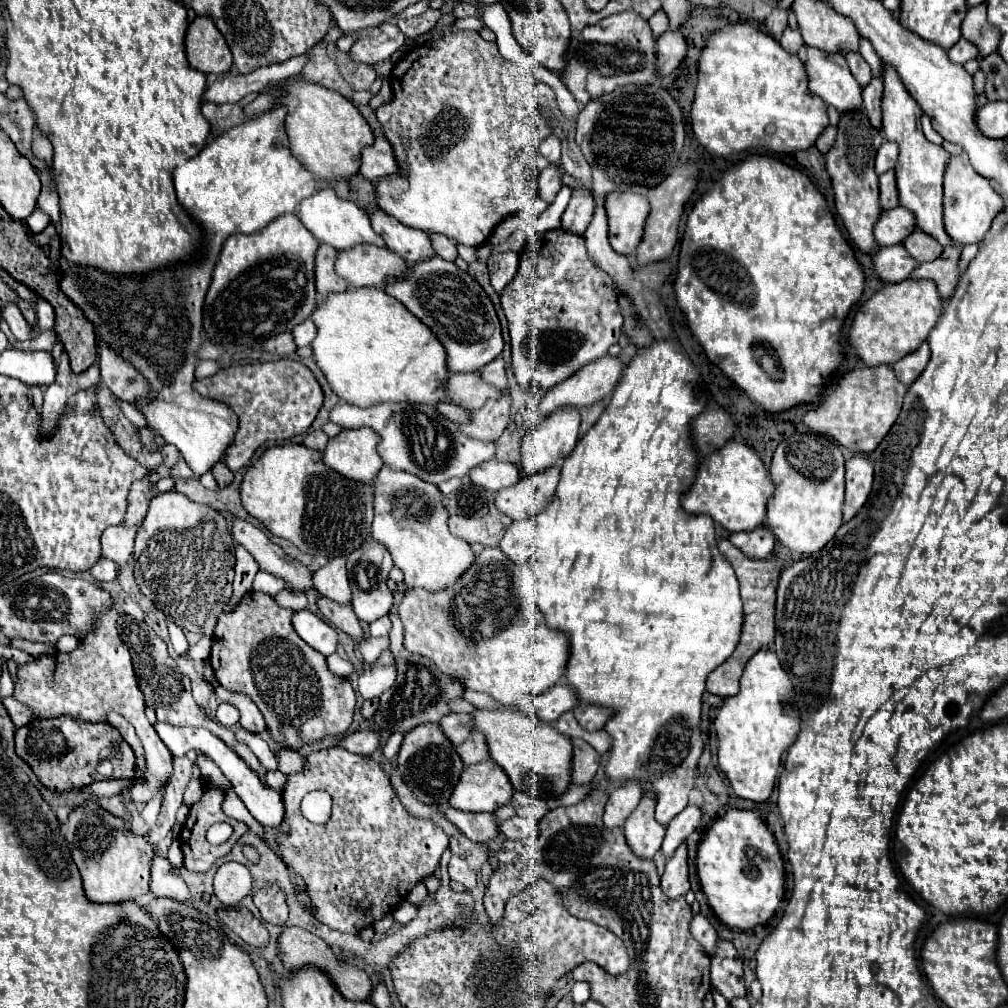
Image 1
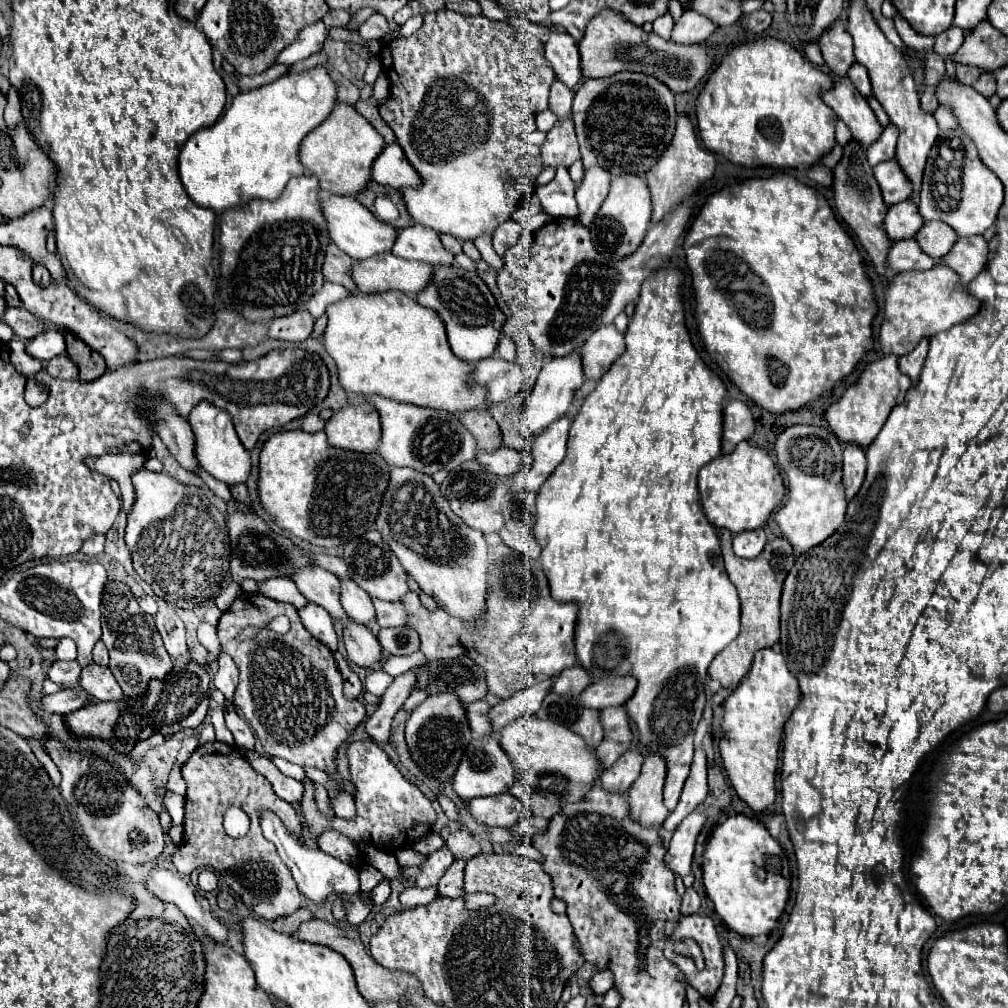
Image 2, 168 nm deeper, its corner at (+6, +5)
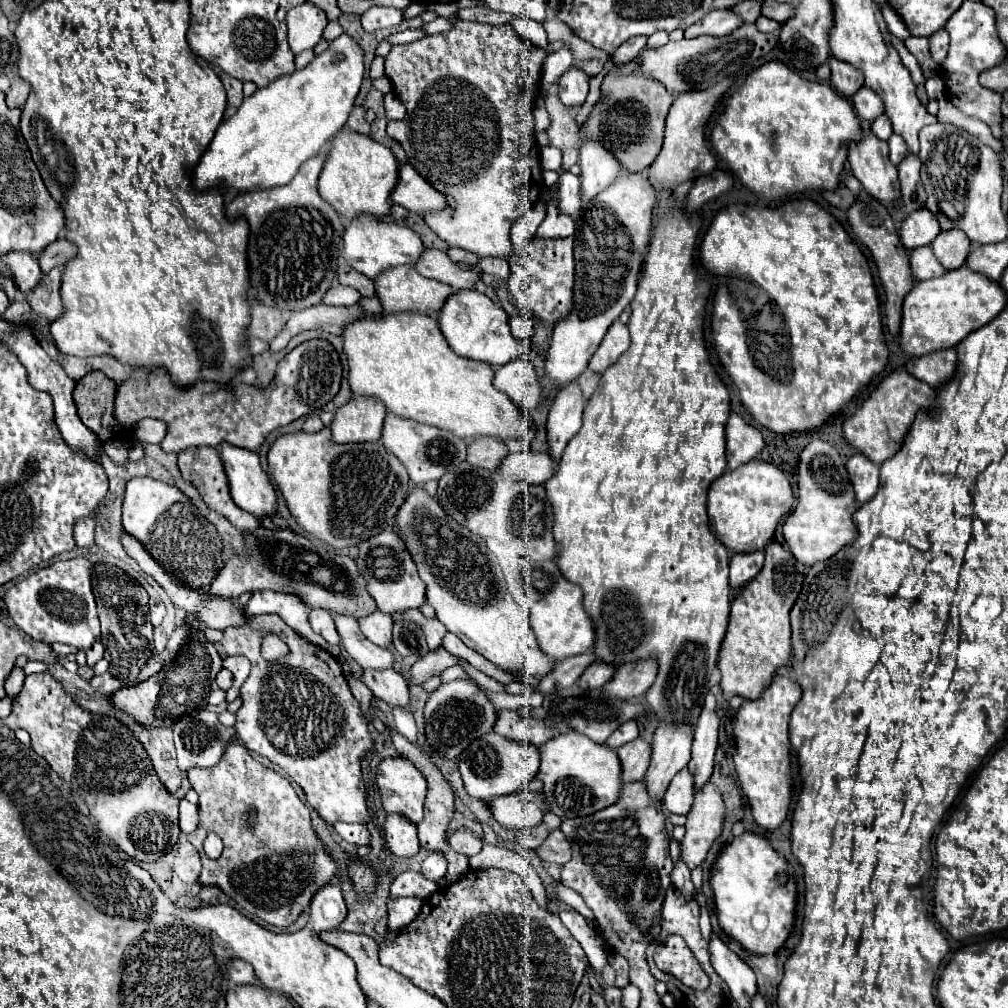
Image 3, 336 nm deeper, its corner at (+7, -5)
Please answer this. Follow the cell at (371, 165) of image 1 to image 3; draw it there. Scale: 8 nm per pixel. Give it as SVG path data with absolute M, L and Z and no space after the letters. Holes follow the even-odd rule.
M400 164L398 184L394 186L390 198L416 214L446 208L444 196L434 190L410 164Z

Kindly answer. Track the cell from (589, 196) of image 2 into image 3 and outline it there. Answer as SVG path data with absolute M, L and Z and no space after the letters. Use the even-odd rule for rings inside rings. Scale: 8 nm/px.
M586 142L580 148L580 182L582 182L582 202L588 204L598 192L606 190L614 178L620 174L618 160L606 152L598 142Z

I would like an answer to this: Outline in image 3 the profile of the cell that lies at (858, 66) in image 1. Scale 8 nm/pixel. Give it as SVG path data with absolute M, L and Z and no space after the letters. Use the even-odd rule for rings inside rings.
M860 88L852 96L852 104L854 104L854 110L856 110L856 114L858 114L860 120L872 122L874 118L878 118L884 112L882 100L874 92L870 92L868 88Z

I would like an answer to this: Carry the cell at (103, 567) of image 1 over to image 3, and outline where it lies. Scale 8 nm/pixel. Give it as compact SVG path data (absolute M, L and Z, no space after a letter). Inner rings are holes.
M80 520L74 526L74 540L80 548L92 548L94 542L94 520Z

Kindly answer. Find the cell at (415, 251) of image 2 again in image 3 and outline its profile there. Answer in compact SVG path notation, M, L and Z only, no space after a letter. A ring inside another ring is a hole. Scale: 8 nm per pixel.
M426 248L422 252L422 256L418 256L414 268L418 274L446 282L454 290L474 288L474 282L480 278L478 272L466 270L466 268L454 264L442 250L434 250L434 248Z

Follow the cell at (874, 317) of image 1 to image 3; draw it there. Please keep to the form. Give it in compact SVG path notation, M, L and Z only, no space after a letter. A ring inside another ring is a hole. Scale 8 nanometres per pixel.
M966 266L948 270L940 278L916 282L906 294L902 306L902 322L898 332L898 344L906 356L924 356L938 348L952 348L958 340L964 340L972 330L988 324L1006 306L1006 296L998 288L998 282L986 280L978 272L970 272Z

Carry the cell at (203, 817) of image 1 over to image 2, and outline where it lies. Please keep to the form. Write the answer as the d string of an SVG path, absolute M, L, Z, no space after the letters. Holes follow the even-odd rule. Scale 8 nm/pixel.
M207 742L195 748L189 760L183 764L183 776L187 780L185 794L185 836L173 858L173 866L181 874L191 874L197 868L213 868L223 876L235 896L255 914L265 920L289 916L301 908L301 894L291 876L291 870L283 864L273 842L261 834L257 810L269 810L277 814L287 832L303 842L305 826L299 808L277 798L265 776L255 772L237 746L223 742ZM239 806L251 820L251 830L241 838L231 838L223 830L223 814L227 808Z

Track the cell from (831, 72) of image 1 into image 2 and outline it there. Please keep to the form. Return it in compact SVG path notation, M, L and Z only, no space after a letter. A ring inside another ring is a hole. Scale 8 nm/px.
M849 78L835 80L835 90L825 92L823 100L849 126L853 140L857 140L863 148L867 148L871 142L875 142L879 138L879 134L883 132L873 110L867 104L867 100L857 94L857 90L851 86Z

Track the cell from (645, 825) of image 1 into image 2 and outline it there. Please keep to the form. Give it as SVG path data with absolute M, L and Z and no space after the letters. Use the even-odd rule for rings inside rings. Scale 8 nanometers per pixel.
M647 754L639 778L629 790L631 816L643 826L661 826L669 814L663 806L663 784L667 776L667 764L661 754Z

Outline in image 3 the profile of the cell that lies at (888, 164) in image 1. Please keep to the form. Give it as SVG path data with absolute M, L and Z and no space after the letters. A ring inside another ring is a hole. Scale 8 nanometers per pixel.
M892 134L890 140L888 140L888 146L890 146L890 162L892 162L894 166L898 166L898 164L908 156L906 144L904 144L904 140L902 140L898 134Z

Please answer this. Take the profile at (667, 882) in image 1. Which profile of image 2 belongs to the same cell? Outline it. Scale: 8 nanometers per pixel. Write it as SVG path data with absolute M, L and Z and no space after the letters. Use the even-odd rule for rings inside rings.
M693 810L673 832L665 862L667 866L679 874L687 876L691 872L691 860L693 860L693 850L695 850L695 840L705 824L707 816L701 810Z

